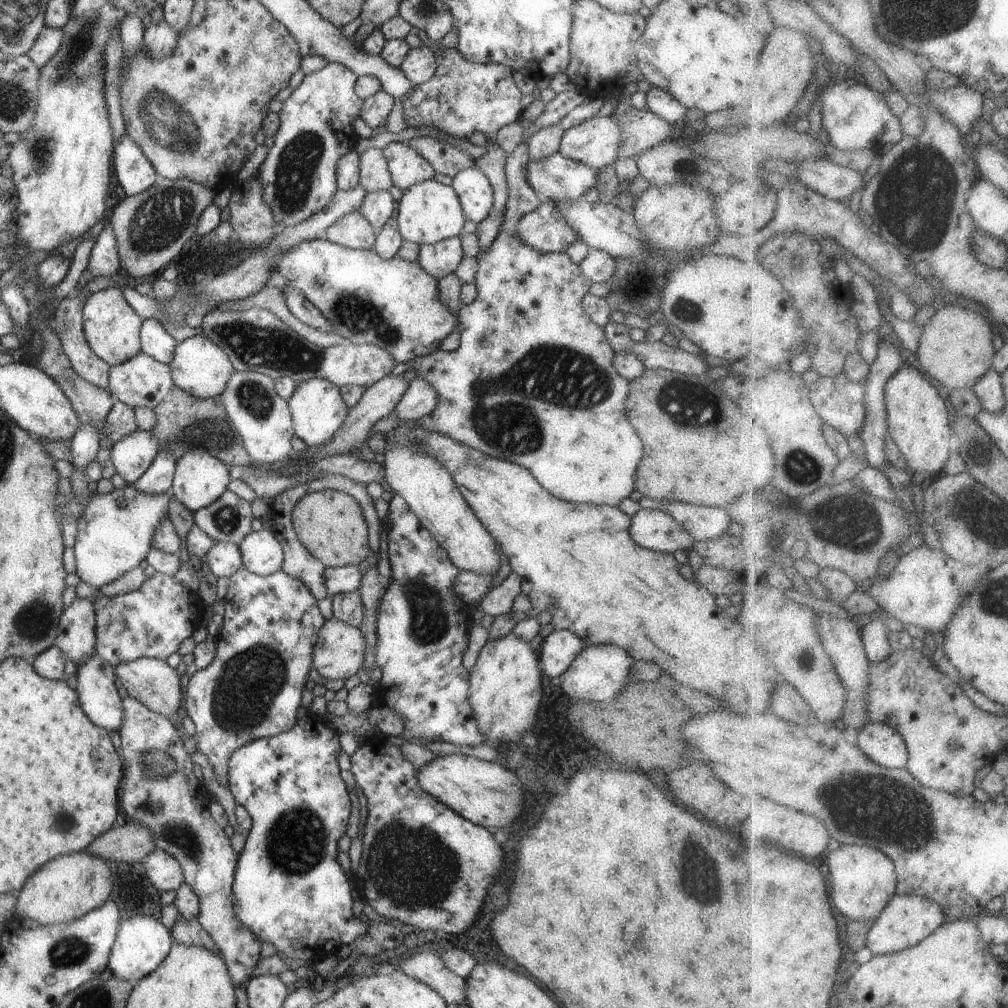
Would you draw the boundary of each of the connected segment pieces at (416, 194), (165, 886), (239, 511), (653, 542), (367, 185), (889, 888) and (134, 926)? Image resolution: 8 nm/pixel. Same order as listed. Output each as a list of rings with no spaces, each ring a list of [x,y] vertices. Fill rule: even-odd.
[[[436,180],[421,181],[403,192],[404,195],[398,201],[396,214],[399,234],[404,241],[422,245],[434,245],[438,242],[458,237],[465,218],[458,196],[452,186],[445,186]]]
[[[154,850],[152,854],[145,856],[142,863],[146,878],[161,892],[178,890],[185,883],[182,867],[174,856],[164,850]]]
[[[226,490],[216,503],[193,514],[195,524],[218,543],[240,545],[252,533],[252,504]]]
[[[641,508],[631,516],[630,536],[636,544],[648,550],[675,554],[680,550],[693,550],[696,540],[684,526],[666,511]]]
[[[372,148],[362,153],[360,184],[368,193],[389,191],[393,186],[387,161],[381,150]]]
[[[842,846],[840,850],[830,854],[830,866],[834,874],[834,904],[848,918],[878,920],[899,891],[894,860],[882,850],[874,850],[868,846]]]
[[[137,914],[121,920],[112,952],[108,958],[108,968],[117,979],[137,983],[160,966],[160,962],[168,956],[170,948],[175,944],[172,940],[170,931],[156,917]]]

